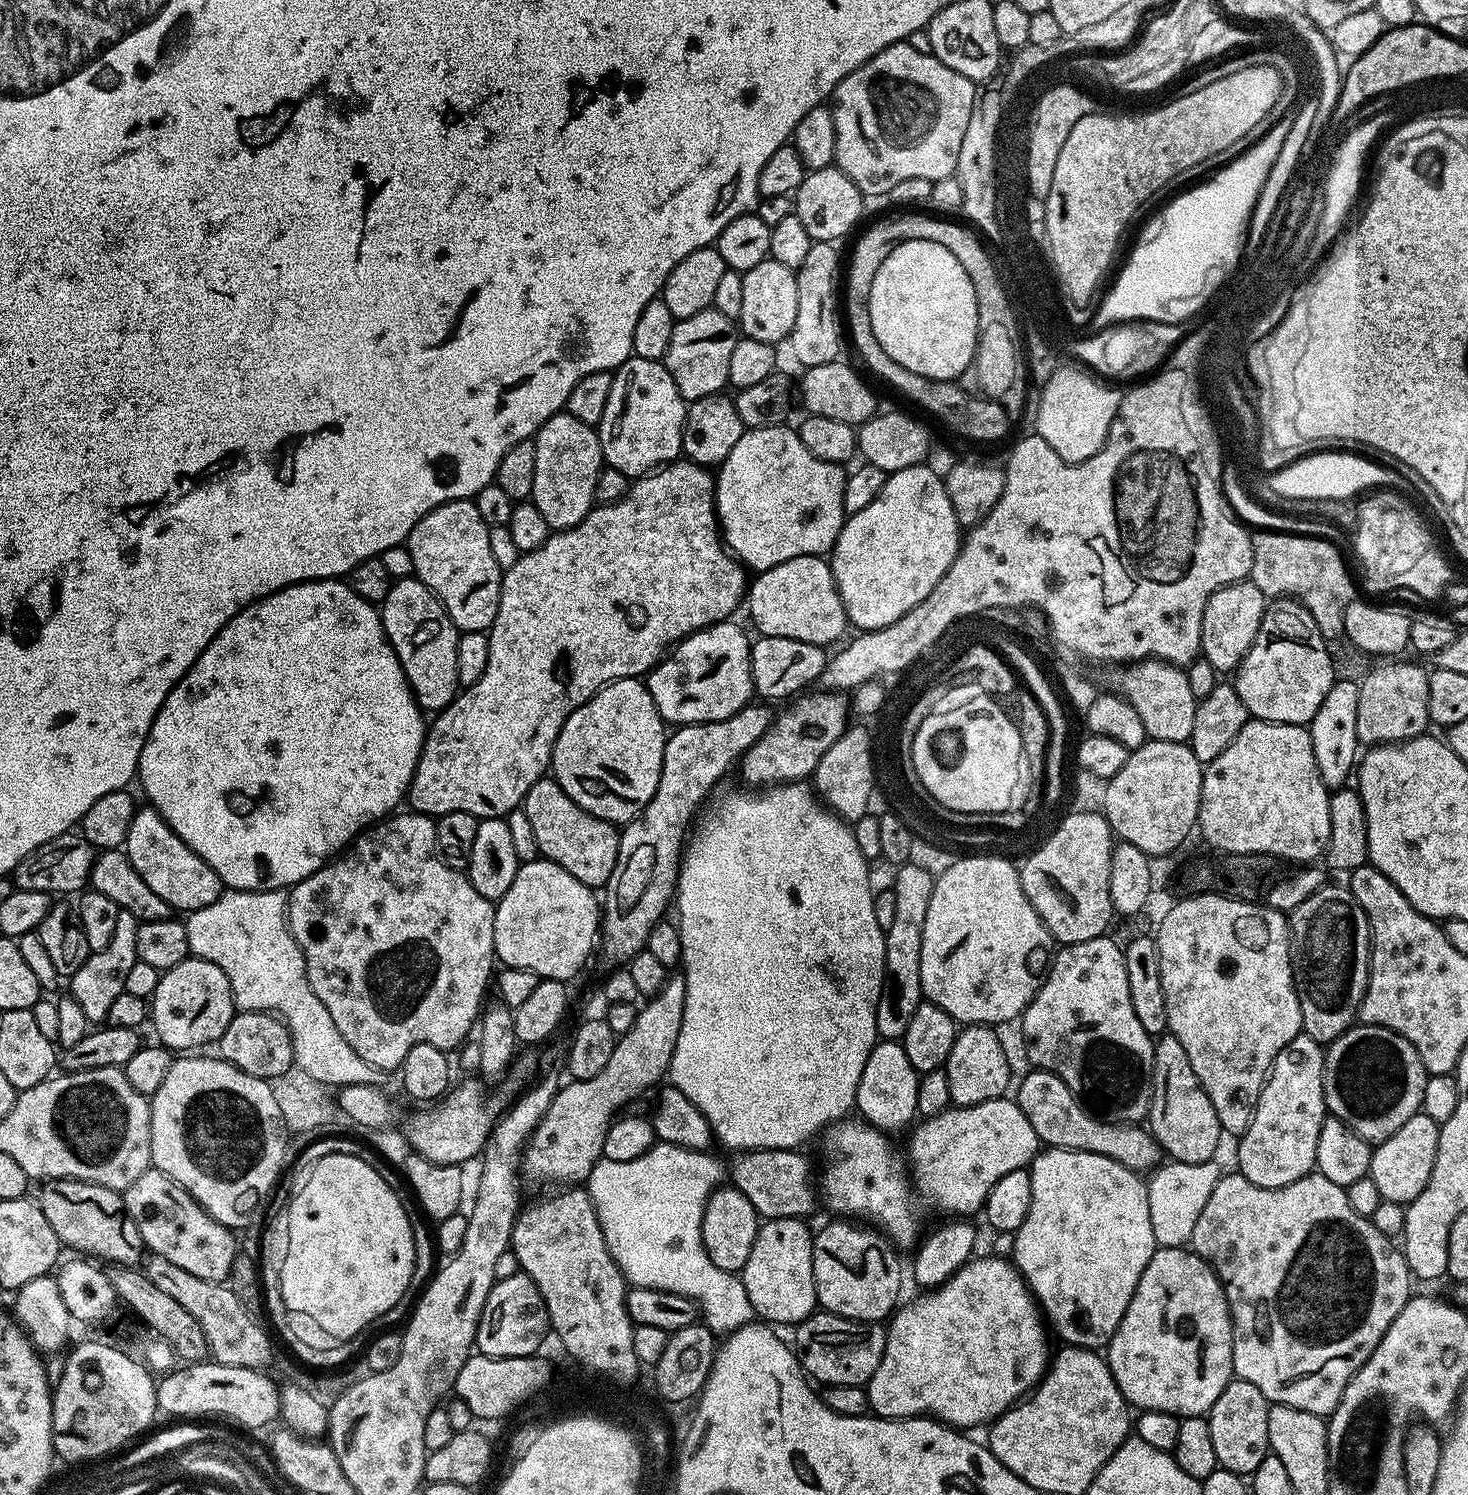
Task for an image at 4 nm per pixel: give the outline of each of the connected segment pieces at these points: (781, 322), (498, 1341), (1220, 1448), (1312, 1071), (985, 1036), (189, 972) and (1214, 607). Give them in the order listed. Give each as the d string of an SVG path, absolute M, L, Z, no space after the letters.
M769 258L758 262L754 270L743 273L742 314L738 328L747 339L779 345L779 340L787 341L791 337L794 318L798 318L798 282L793 268Z
M519 1271L510 1278L497 1280L490 1290L478 1322L474 1348L479 1355L493 1356L495 1360L534 1356L541 1351L540 1343L549 1332L546 1302L532 1279Z
M1233 1378L1218 1394L1218 1402L1206 1413L1210 1426L1210 1438L1214 1442L1214 1454L1218 1454L1219 1467L1230 1470L1234 1474L1248 1478L1262 1466L1262 1462L1270 1454L1268 1447L1268 1410L1269 1402L1254 1386L1245 1380Z
M1301 1034L1274 1058L1250 1126L1239 1137L1236 1148L1239 1175L1254 1182L1254 1186L1286 1186L1315 1169L1318 1134L1326 1115L1324 1054L1317 1040Z
M970 1024L956 1033L956 1041L948 1055L946 1071L950 1082L952 1104L965 1108L978 1102L999 1100L1013 1083L1012 1068L1008 1065L1008 1052L1000 1041L995 1027L986 1024Z
M189 958L178 962L170 971L161 975L154 994L150 997L150 1025L156 1031L161 1045L169 1050L200 1050L203 1044L215 1045L226 1034L226 1026L230 1026L233 1016L238 1009L232 998L232 987L226 974L214 962Z
M1252 579L1239 580L1237 584L1227 584L1206 602L1206 610L1202 614L1202 634L1200 635L1200 656L1218 674L1235 673L1236 667L1250 650L1254 638L1258 634L1258 626L1262 626L1266 598L1258 586L1254 586Z

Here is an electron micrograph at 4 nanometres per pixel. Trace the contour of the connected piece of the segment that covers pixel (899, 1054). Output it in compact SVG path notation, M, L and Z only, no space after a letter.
M880 1040L872 1048L870 1058L866 1058L866 1070L862 1070L862 1078L856 1091L855 1111L861 1112L864 1115L861 1117L867 1123L885 1134L893 1134L892 1132L898 1131L899 1128L907 1129L918 1116L916 1103L919 1085L920 1076L916 1068L910 1066L910 1058L906 1058L903 1043Z

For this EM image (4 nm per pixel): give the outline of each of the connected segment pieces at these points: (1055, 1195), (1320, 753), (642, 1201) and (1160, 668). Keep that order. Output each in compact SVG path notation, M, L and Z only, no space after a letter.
M1065 1148L1041 1151L1030 1165L1032 1197L1026 1222L1016 1231L1010 1259L1015 1264L1028 1289L1040 1305L1051 1331L1074 1348L1103 1349L1112 1340L1130 1298L1142 1278L1142 1270L1157 1250L1154 1229L1150 1227L1148 1186L1141 1173L1114 1162L1102 1154L1075 1152Z
M1337 679L1330 686L1330 694L1322 706L1318 706L1318 714L1314 714L1310 725L1312 741L1314 742L1314 758L1318 762L1318 772L1322 774L1322 782L1329 790L1343 788L1353 779L1354 769L1358 764L1358 741L1356 738L1356 723L1358 722L1358 690L1359 683L1354 679Z
M659 1142L653 1144L650 1150L646 1150L646 1154L642 1154L642 1158L634 1158L634 1162L610 1162L609 1160L600 1159L594 1166L594 1170L586 1181L586 1191L588 1197L592 1200L592 1204L596 1207L598 1214L598 1222L602 1226L602 1234L606 1238L606 1246L610 1250L610 1254L616 1259L616 1265L620 1267L620 1271L624 1273L627 1283L638 1288L657 1288L658 1290L666 1290L674 1294L682 1294L686 1298L690 1298L698 1305L699 1311L702 1313L703 1323L706 1324L712 1333L717 1337L723 1338L729 1332L736 1332L742 1325L753 1323L754 1313L752 1303L750 1302L750 1294L746 1294L746 1286L743 1279L737 1273L727 1272L726 1270L718 1270L718 1266L714 1266L714 1262L710 1262L710 1258L704 1249L702 1242L702 1218L706 1210L706 1202L717 1188L721 1187L722 1179L726 1176L726 1168L719 1164L708 1152L692 1152L688 1148L679 1148L673 1144L661 1144Z
M1138 660L1135 664L1120 666L1112 676L1111 691L1117 696L1124 696L1142 718L1146 734L1154 740L1185 743L1194 730L1194 714L1197 701L1190 694L1188 673L1183 667L1167 664L1164 660Z

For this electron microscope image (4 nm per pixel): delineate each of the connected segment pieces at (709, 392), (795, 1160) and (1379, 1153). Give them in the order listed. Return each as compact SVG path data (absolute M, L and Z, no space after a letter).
M713 307L676 322L662 363L685 402L723 393L729 387L730 354L734 354L737 339L737 325Z
M758 1148L755 1152L742 1152L735 1157L737 1160L733 1162L732 1168L730 1164L730 1180L732 1176L731 1183L742 1194L746 1194L746 1198L750 1198L750 1206L754 1206L757 1216L764 1220L777 1220L778 1218L808 1218L808 1215L815 1210L816 1204L818 1208L818 1188L814 1183L814 1172L812 1176L812 1164L802 1153L803 1151L793 1150L791 1148Z
M1416 1112L1390 1138L1379 1141L1372 1154L1370 1175L1374 1186L1378 1186L1381 1197L1390 1202L1407 1205L1430 1182L1430 1170L1434 1170L1434 1158L1438 1154L1440 1125L1434 1122L1425 1112Z

